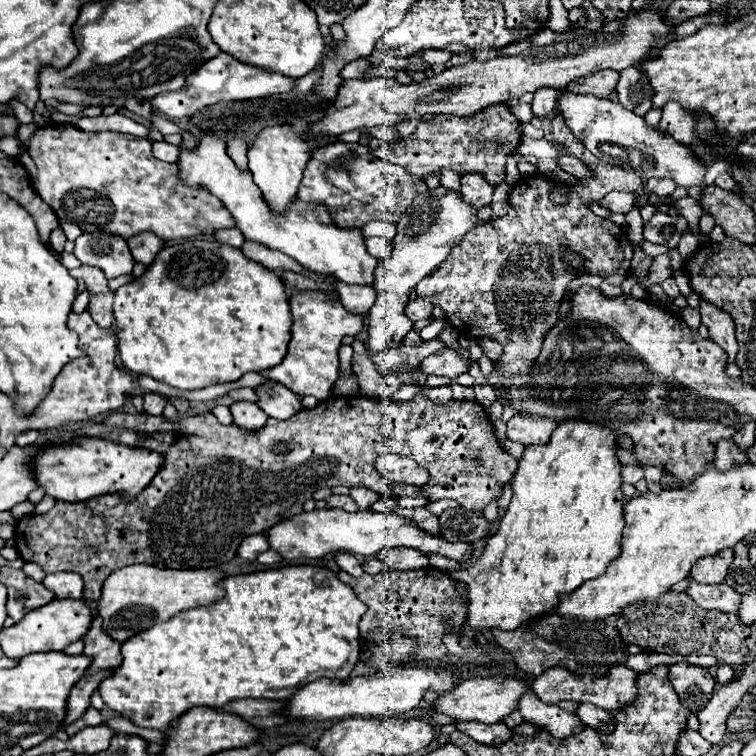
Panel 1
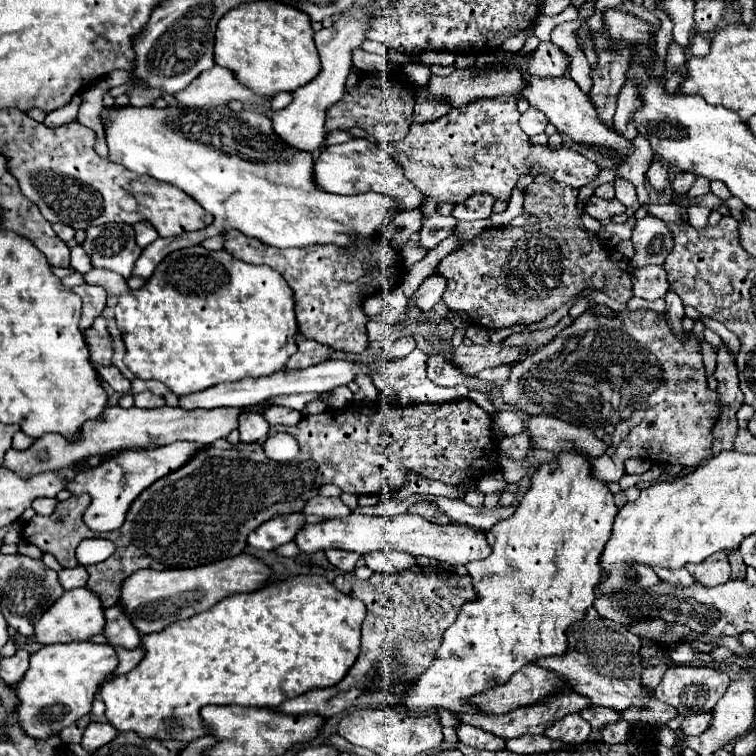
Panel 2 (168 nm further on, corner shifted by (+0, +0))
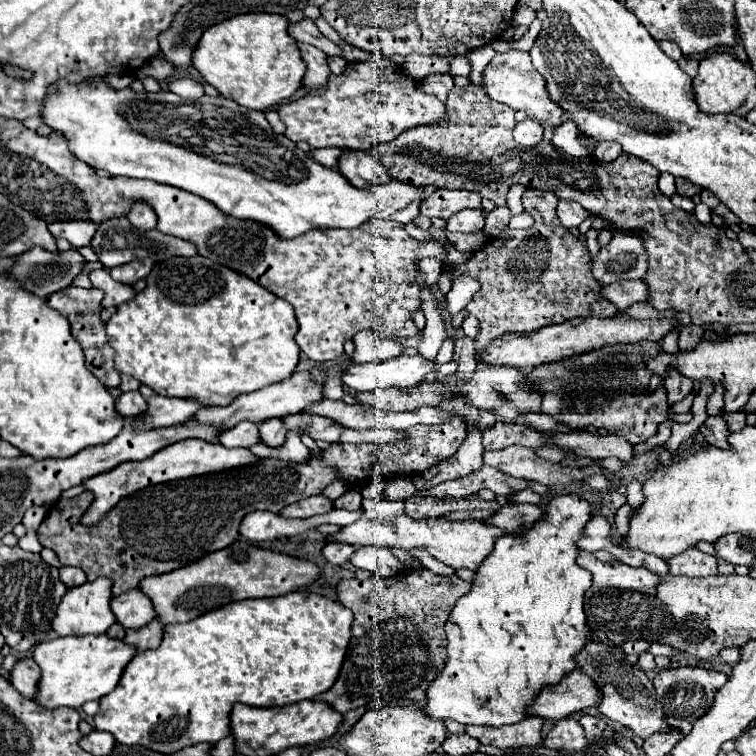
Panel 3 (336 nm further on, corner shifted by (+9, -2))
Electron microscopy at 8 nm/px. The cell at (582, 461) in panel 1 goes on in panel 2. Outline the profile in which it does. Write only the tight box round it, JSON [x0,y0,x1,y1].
[395,453,617,715]

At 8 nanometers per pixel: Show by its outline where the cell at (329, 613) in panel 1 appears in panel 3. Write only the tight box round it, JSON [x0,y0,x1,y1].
[94,591,352,755]

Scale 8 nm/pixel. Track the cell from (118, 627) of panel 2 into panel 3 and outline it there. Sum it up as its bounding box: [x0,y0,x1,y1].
[112,589,156,629]

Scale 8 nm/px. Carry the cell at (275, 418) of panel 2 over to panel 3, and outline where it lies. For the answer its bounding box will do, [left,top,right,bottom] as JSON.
[260,419,286,447]

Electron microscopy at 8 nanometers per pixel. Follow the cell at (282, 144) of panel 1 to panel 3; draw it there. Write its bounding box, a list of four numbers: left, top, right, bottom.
[298,43,330,93]

